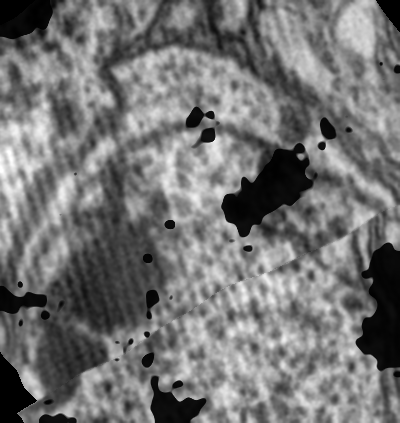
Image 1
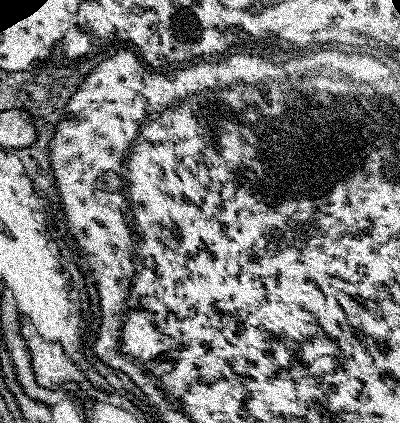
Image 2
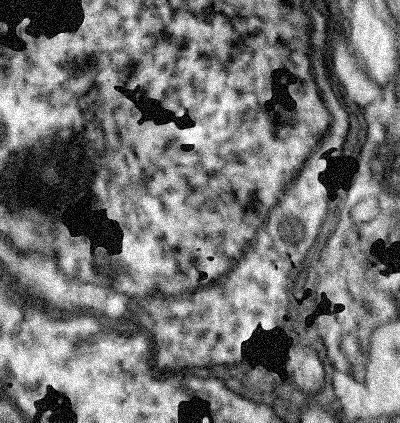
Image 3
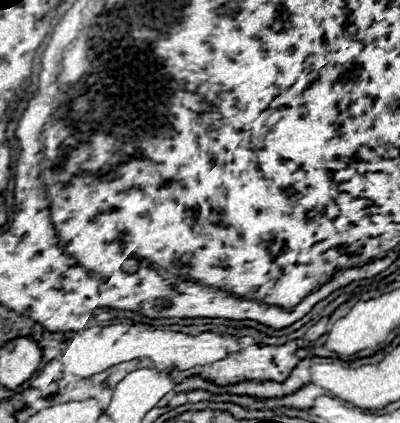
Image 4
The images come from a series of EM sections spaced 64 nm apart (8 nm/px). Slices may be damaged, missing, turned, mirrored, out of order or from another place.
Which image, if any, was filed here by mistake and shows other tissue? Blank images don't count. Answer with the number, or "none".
none

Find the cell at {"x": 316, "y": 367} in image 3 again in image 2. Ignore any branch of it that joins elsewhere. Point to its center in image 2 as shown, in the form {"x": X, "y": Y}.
{"x": 10, "y": 127}

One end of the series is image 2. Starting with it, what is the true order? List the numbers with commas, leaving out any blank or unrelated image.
2, 4, 1, 3

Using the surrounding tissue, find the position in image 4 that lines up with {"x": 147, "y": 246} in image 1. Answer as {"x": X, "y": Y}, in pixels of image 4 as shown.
{"x": 136, "y": 133}

